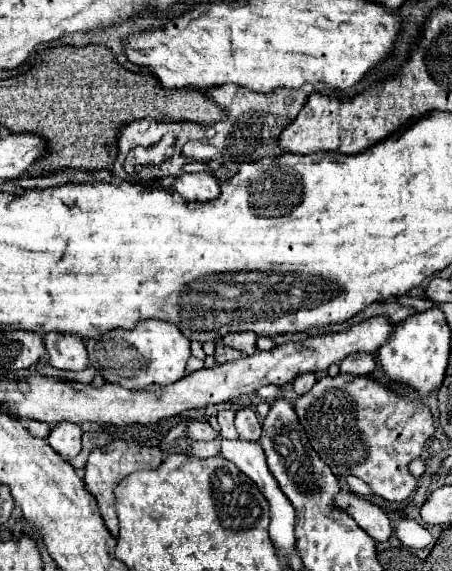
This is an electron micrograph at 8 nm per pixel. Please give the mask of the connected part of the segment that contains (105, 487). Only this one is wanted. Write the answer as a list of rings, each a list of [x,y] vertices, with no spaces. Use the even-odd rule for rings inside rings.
[[[110,441],[106,447],[102,449],[94,449],[88,457],[86,463],[86,475],[84,475],[84,485],[86,489],[96,497],[102,519],[108,527],[108,531],[116,537],[118,535],[118,517],[116,517],[116,497],[114,497],[114,489],[120,485],[122,479],[126,479],[130,473],[134,471],[144,471],[144,469],[156,469],[164,459],[164,453],[160,447],[146,447],[146,445],[134,445],[132,449],[126,441]]]

